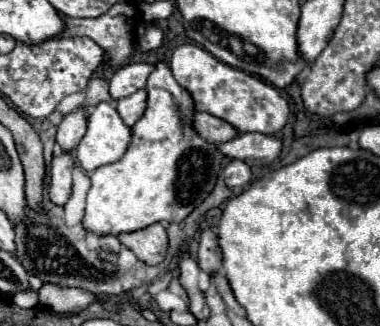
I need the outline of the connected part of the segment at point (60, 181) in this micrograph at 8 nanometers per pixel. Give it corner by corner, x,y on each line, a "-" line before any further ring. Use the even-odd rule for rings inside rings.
61,151
51,161
51,187
49,197
57,205
65,205
71,195
71,175
75,167
75,157
69,151

